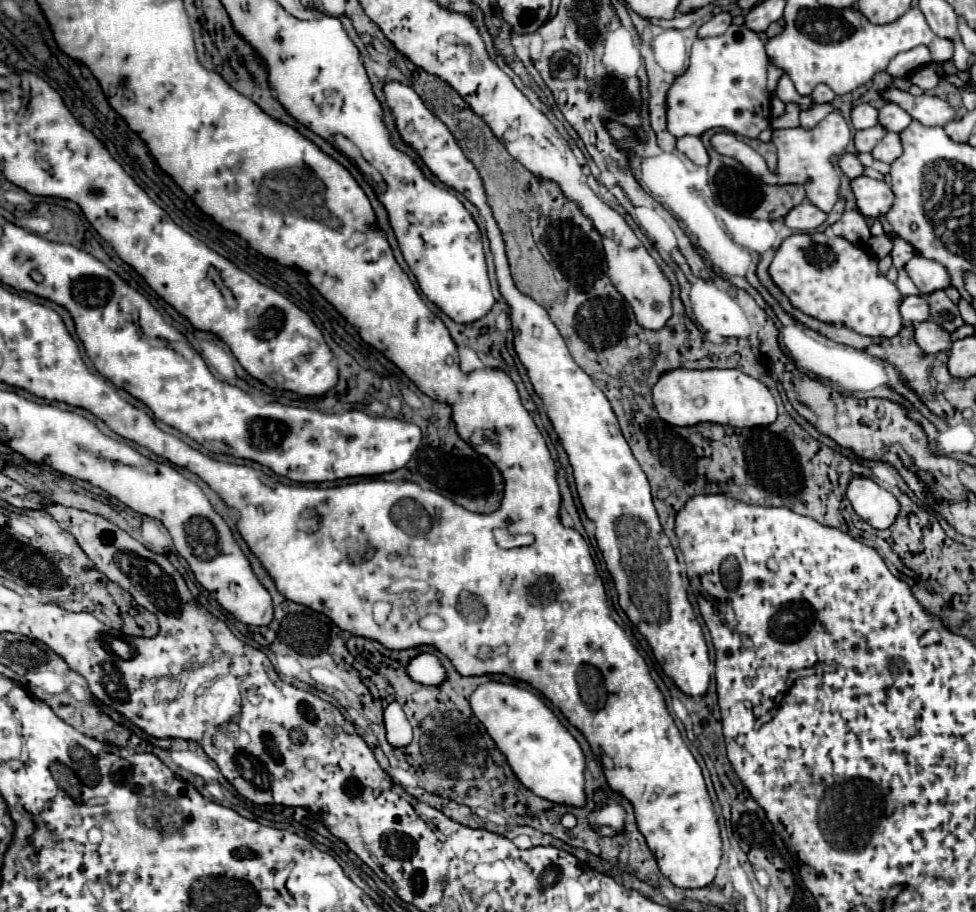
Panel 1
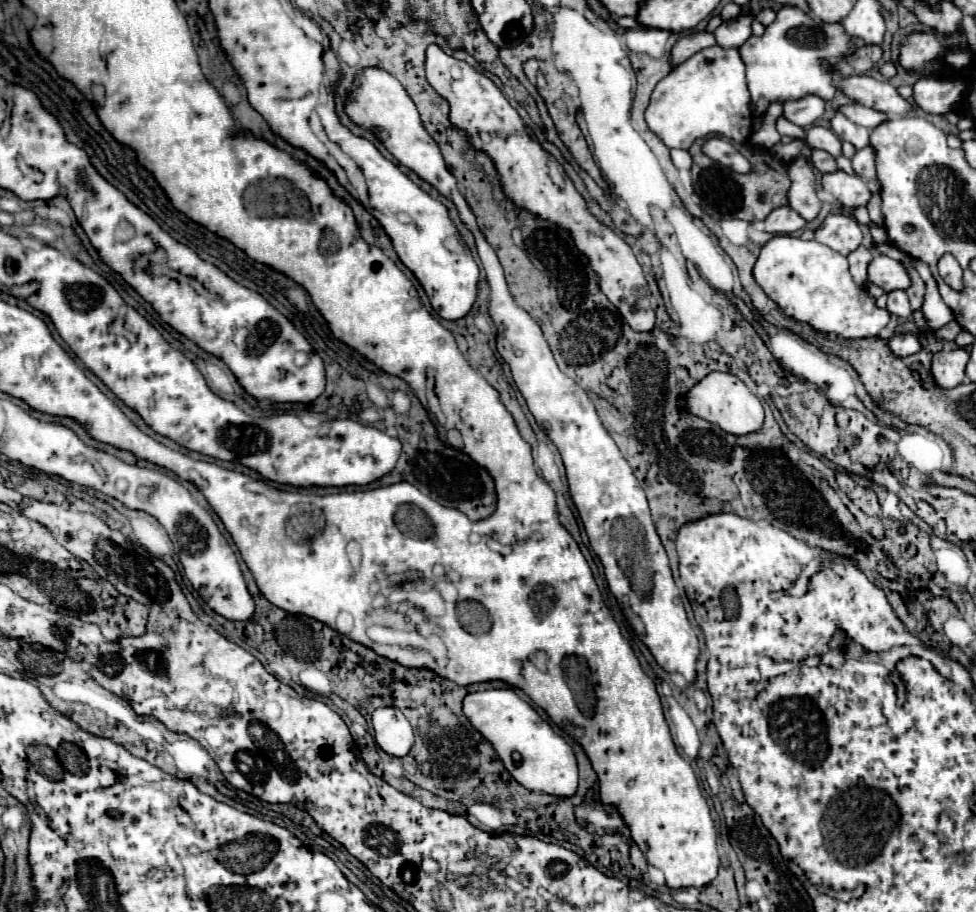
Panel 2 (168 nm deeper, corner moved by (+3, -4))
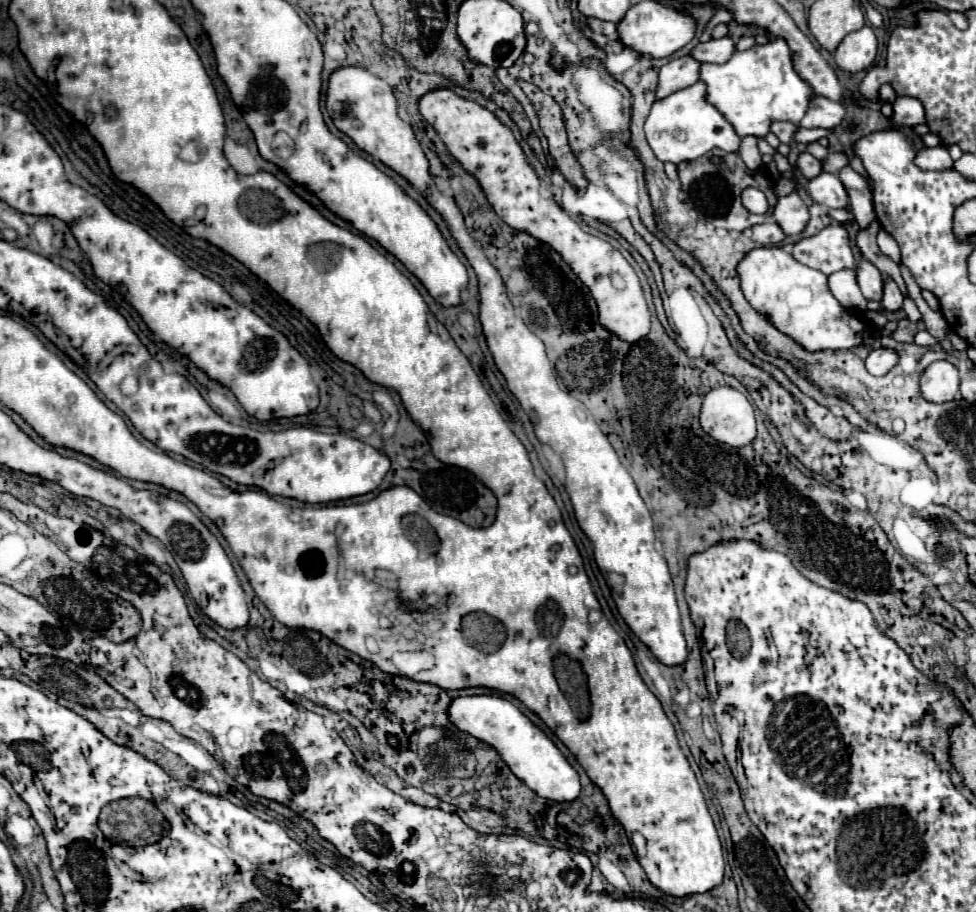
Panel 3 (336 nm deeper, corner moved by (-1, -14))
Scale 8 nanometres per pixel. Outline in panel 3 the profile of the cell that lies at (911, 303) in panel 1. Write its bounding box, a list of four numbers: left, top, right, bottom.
[881,277,903,311]

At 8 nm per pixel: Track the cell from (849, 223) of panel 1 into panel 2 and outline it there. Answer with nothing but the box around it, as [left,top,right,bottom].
[815,213,863,255]

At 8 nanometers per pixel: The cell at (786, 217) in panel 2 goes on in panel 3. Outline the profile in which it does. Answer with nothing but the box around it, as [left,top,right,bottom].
[751,221,785,245]

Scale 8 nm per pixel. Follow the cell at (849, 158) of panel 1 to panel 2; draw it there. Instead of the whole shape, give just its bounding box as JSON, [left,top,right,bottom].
[811,151,839,173]

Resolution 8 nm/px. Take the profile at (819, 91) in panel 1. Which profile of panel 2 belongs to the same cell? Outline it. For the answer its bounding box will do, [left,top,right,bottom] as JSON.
[783,95,825,127]

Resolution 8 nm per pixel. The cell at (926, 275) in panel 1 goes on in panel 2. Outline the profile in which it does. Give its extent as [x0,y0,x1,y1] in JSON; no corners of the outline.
[869,255,911,291]

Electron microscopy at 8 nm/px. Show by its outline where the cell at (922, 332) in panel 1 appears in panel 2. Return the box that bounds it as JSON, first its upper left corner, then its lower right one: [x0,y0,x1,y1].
[891,333,923,357]

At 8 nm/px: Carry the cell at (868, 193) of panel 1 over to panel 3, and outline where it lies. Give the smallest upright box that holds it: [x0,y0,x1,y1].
[805,171,849,207]

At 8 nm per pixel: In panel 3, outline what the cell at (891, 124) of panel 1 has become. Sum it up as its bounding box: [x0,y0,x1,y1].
[799,95,845,129]

